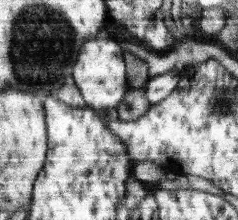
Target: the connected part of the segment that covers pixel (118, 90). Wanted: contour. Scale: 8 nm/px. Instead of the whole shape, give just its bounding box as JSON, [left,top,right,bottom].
[72,33,131,112]

